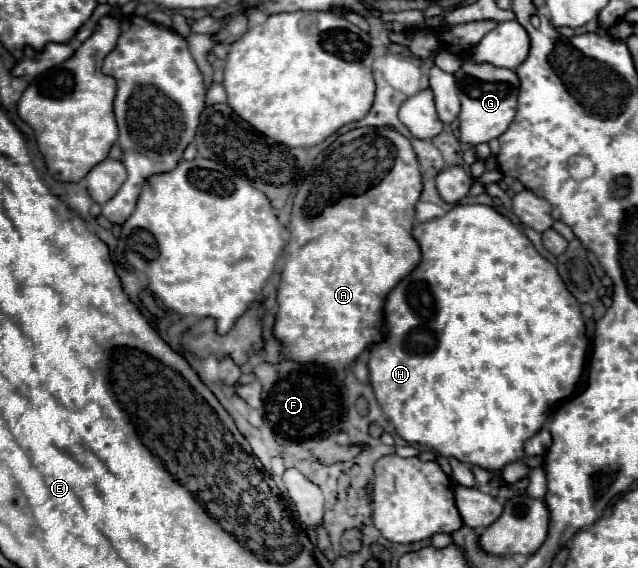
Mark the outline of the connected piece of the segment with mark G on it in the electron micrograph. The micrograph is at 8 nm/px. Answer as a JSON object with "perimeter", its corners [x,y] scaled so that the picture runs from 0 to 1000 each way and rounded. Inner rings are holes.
{"perimeter":[[[726,106],[723,120],[710,134],[723,173],[723,201],[719,201],[723,250],[748,257],[754,250],[782,243],[798,225],[810,197],[810,165],[813,165],[810,127],[763,109]]]}

